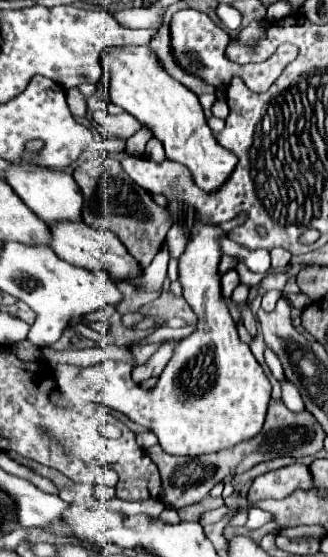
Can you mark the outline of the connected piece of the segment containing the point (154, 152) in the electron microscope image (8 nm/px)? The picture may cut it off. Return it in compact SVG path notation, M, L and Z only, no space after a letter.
M155 137L149 139L149 143L147 143L147 147L145 147L145 157L153 159L153 161L163 161L163 159L165 159L165 151L163 151L161 141L157 141Z

